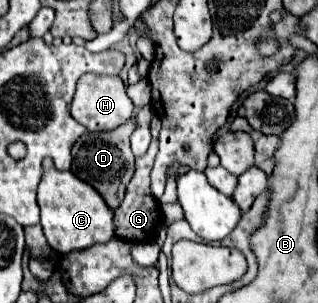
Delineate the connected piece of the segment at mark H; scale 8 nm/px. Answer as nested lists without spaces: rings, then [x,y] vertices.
[[[84,74],[82,80],[78,80],[78,88],[72,100],[72,118],[86,126],[90,132],[98,130],[114,130],[122,126],[126,120],[134,116],[134,104],[126,96],[124,82],[120,76],[100,76],[100,74]]]

